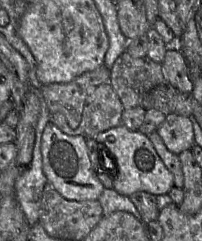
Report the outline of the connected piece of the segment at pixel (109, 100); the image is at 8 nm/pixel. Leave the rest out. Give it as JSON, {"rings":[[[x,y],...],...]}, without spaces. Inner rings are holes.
{"rings":[[[111,83],[97,86],[86,98],[81,123],[73,128],[62,113],[50,115],[50,122],[67,135],[96,136],[122,124],[124,107]]]}

